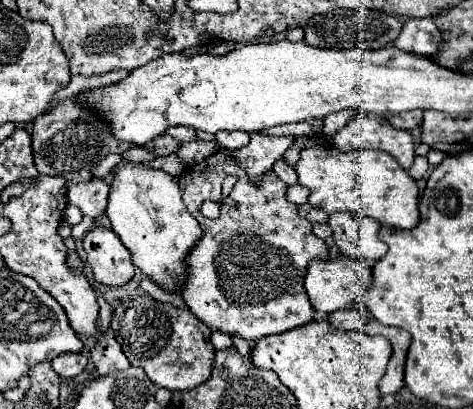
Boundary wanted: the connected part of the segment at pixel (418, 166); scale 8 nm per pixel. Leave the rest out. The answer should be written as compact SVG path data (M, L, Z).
M416 157L414 159L414 165L410 167L410 177L414 177L416 181L418 179L422 179L422 177L426 177L426 173L430 171L430 165L428 165L428 159L426 157Z

